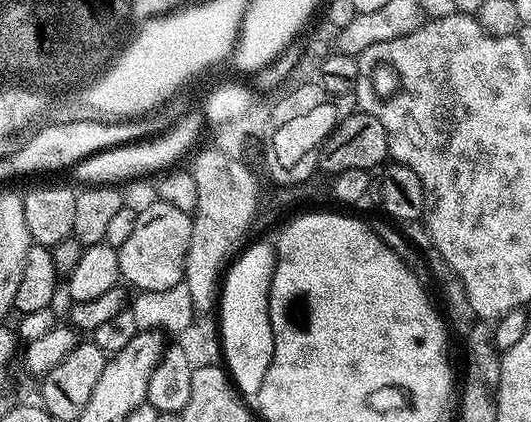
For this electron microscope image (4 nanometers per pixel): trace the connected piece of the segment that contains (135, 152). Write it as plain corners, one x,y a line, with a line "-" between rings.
197,107
190,108
190,111
175,121
175,124
169,126
165,131
161,131
158,135
123,146
111,147
81,159
73,168
73,174
83,185
109,185
122,182
121,179
145,171
162,172
181,161
180,158
198,141
201,135
201,127
204,128
204,125
204,112

